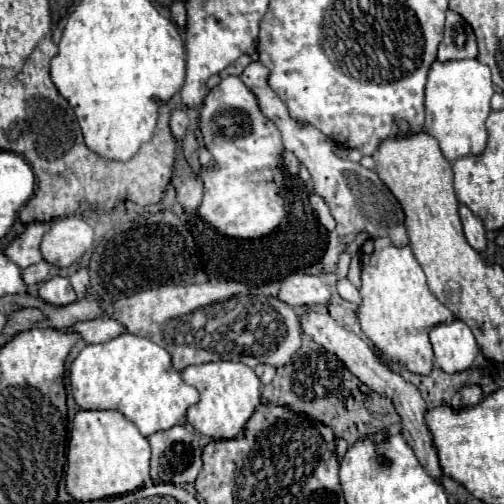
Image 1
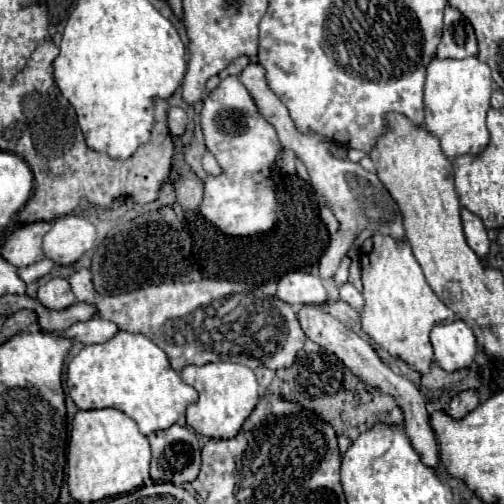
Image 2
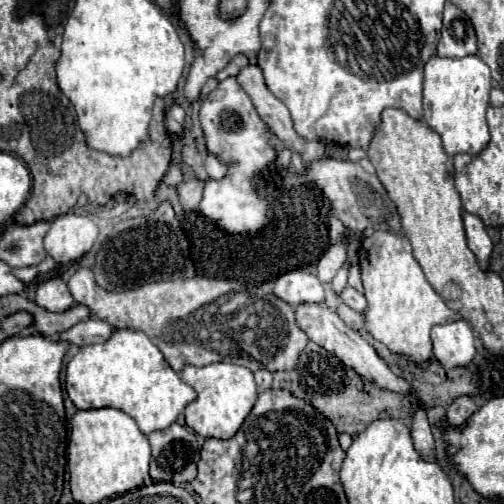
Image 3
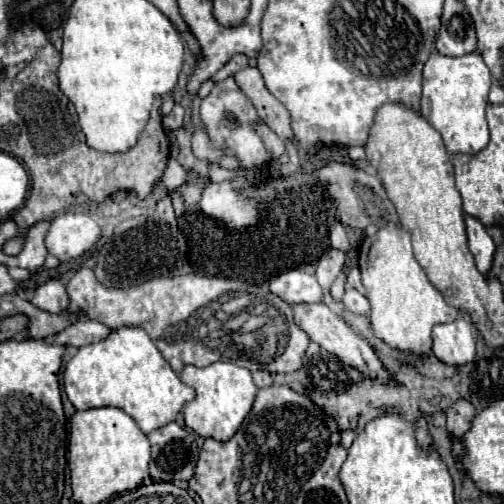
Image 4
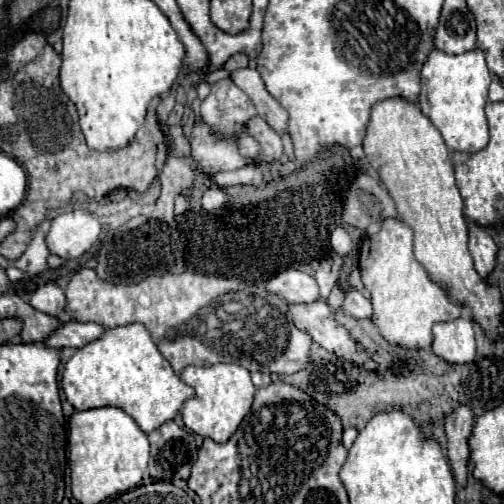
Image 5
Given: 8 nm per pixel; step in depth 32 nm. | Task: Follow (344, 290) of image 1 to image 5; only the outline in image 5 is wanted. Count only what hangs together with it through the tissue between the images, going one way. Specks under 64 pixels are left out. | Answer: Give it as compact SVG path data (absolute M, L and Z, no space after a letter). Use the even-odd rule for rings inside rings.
M348 288L344 298L344 310L352 314L354 318L370 318L372 316L372 304L368 298L364 298L358 290Z

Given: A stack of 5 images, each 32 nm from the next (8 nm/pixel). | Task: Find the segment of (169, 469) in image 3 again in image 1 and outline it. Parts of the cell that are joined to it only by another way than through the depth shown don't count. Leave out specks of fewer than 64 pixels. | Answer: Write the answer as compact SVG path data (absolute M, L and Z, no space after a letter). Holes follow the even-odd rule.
M174 426L152 434L152 478L170 484L194 484L202 470L198 436L186 426Z

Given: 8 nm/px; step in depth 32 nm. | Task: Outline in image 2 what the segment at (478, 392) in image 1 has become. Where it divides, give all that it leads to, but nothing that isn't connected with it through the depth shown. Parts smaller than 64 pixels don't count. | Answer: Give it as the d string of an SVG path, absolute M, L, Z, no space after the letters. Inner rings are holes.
M464 390L460 394L456 394L452 400L450 400L450 406L448 406L448 412L450 416L454 418L462 418L464 414L468 414L470 410L474 410L478 406L478 392L476 390Z

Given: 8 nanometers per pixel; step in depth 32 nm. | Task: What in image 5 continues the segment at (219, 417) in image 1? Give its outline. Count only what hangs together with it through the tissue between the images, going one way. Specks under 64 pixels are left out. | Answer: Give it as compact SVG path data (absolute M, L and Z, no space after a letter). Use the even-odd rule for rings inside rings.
M212 364L212 366L186 366L180 378L196 390L192 400L184 402L182 418L188 430L200 434L202 438L212 438L216 442L226 442L244 416L250 412L256 386L250 380L250 372L238 364Z

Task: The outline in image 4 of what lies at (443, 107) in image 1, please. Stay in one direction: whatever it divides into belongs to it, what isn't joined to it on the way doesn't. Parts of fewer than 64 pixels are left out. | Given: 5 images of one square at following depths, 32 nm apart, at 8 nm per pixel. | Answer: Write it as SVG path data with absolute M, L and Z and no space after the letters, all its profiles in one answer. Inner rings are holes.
M438 52L430 54L428 62L424 64L424 84L422 84L422 116L436 128L444 140L448 154L476 154L480 152L490 136L486 124L486 106L488 106L488 92L492 86L492 76L488 66L484 64L478 52L468 56L450 58L440 56Z

